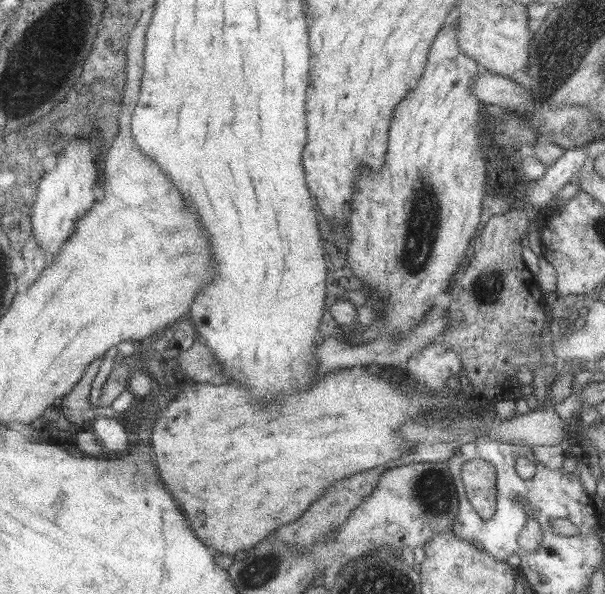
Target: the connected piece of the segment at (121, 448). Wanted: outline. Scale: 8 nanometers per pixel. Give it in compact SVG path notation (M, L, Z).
M119 416L98 417L90 429L99 439L103 456L122 456L128 453L132 447L134 436L130 432L126 432Z

